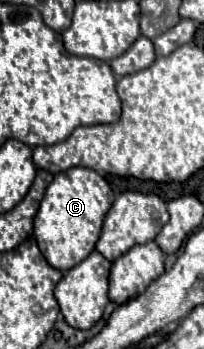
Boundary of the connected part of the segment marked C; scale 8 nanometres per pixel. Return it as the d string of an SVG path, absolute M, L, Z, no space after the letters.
M73 167L55 175L35 215L35 239L51 267L69 271L95 249L103 219L113 203L111 195L109 183L93 169Z

